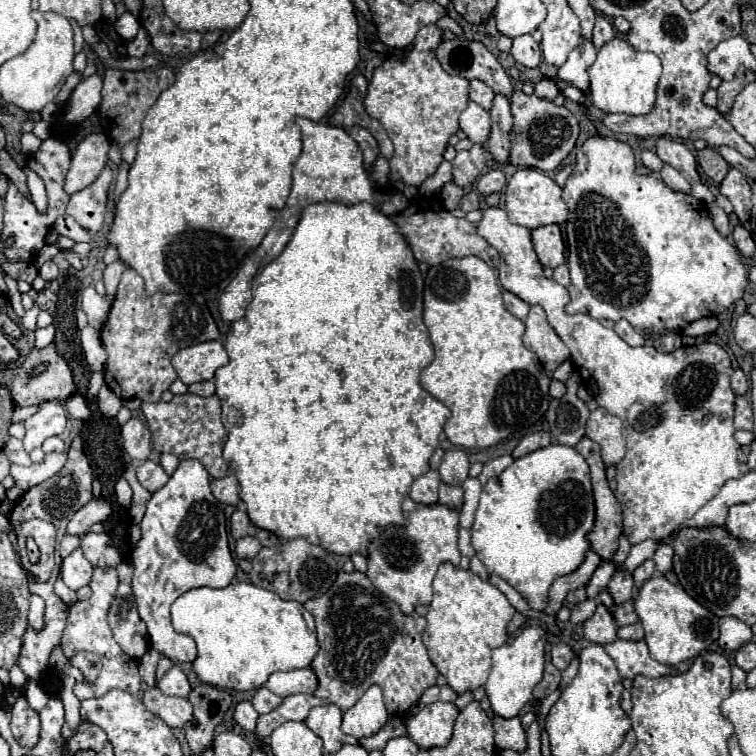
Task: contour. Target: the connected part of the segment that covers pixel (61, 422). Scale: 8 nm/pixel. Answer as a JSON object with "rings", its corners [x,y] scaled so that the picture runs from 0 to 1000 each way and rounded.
{"rings":[[[62,529],[52,534],[49,548],[33,556],[33,579],[30,590],[36,598],[52,593],[65,577],[83,574],[89,566],[89,548],[78,529]]]}

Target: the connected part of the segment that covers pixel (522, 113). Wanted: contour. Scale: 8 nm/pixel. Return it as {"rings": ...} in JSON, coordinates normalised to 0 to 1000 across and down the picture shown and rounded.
{"rings":[[[679,119],[673,132],[679,151],[673,217],[731,228],[761,196],[761,185],[766,180],[763,156],[747,140],[737,140],[729,132],[710,130],[708,124],[694,124],[692,119]]]}

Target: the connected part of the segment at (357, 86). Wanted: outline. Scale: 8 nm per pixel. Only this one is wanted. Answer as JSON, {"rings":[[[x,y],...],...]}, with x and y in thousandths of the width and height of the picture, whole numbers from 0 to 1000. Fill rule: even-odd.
{"rings":[[[470,98],[464,106],[459,127],[454,130],[451,140],[438,151],[435,164],[451,167],[451,169],[464,169],[464,167],[485,169],[499,183],[504,204],[509,209],[517,209],[520,206],[520,190],[517,190],[515,180],[509,177],[507,167],[499,159],[488,156],[488,151],[483,148],[483,143],[480,143],[483,124],[485,124],[485,106],[480,98]]]}

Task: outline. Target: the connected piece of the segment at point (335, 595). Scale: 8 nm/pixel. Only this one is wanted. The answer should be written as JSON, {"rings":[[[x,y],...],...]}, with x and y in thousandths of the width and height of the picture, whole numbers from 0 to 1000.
{"rings":[[[451,754],[440,775],[425,791],[409,794],[403,804],[417,815],[419,823],[419,844],[425,857],[411,881],[417,881],[422,910],[411,921],[380,921],[366,939],[343,947],[343,976],[353,976],[366,960],[380,952],[401,955],[414,931],[443,931],[451,939],[459,939],[493,905],[501,905],[507,910],[515,944],[538,942],[565,910],[575,907],[581,889],[567,873],[565,857],[557,849],[565,820],[549,810],[533,812],[528,799],[499,783],[480,757],[470,754],[459,759]]]}

